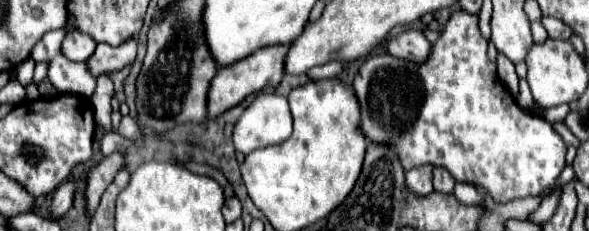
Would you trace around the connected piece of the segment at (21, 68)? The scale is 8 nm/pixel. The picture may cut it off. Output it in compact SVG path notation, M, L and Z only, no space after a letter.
M28 58L28 60L24 60L24 64L16 66L16 70L18 70L16 78L20 80L22 86L26 86L26 84L32 82L32 70L34 70L34 66L36 66L36 62L32 58Z

